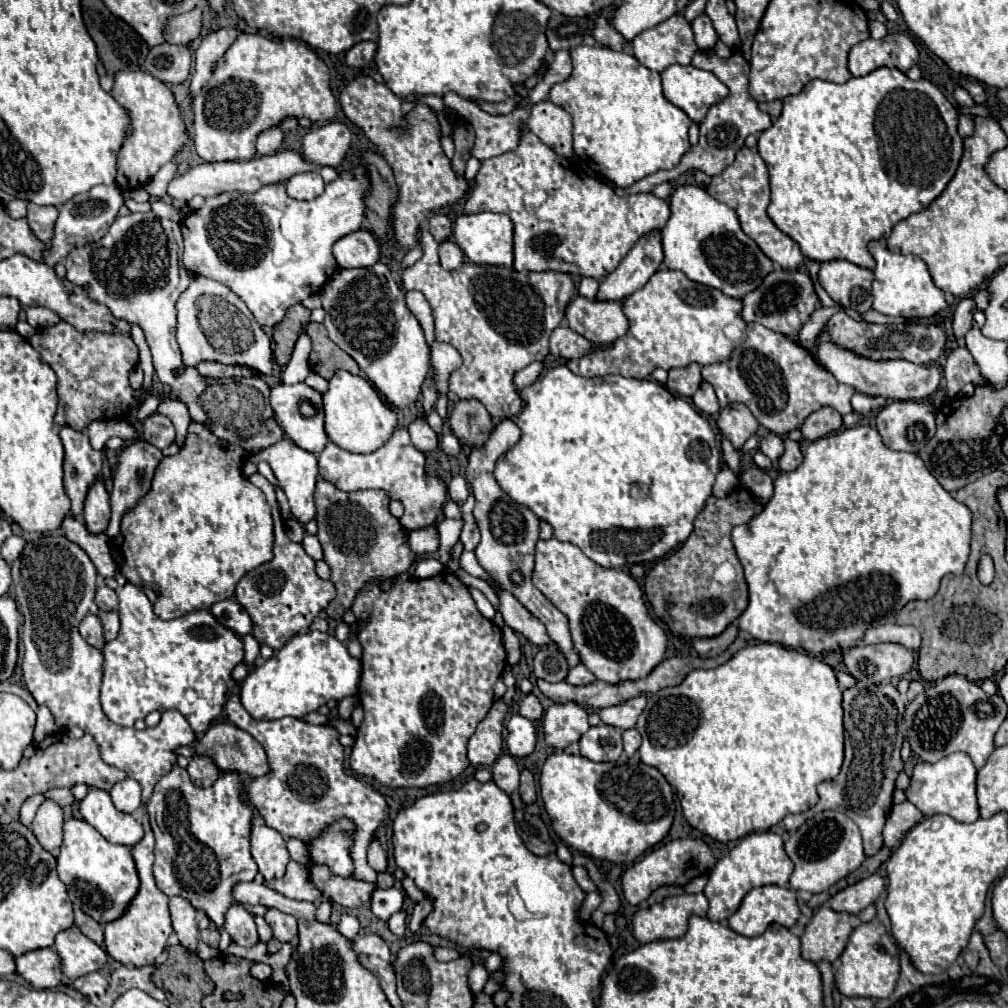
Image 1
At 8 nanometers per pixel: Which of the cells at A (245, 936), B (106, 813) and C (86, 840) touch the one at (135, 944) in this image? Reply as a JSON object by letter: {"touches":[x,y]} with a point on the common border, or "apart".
{"A":"apart","B":{"touches":[143,833]},"C":{"touches":[137,891]}}

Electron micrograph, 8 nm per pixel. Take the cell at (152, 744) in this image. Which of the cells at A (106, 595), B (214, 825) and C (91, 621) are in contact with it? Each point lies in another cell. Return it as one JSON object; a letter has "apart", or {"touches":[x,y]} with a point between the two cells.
{"A":{"touches":[94,596]},"B":{"touches":[159,780]},"C":{"touches":[82,636]}}

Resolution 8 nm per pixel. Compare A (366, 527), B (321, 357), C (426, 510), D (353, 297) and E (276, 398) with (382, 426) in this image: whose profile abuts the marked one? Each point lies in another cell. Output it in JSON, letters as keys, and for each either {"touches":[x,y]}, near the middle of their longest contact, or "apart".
{"A":"apart","B":{"touches":[345,370]},"C":{"touches":[362,453]},"D":{"touches":[378,391]},"E":{"touches":[323,419]}}

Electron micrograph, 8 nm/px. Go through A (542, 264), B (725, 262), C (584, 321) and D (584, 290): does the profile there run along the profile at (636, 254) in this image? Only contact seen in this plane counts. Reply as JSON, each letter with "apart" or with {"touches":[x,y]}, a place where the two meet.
{"A":{"touches":[627,253]},"B":{"touches":[661,248]},"C":{"touches":[607,300]},"D":{"touches":[597,289]}}

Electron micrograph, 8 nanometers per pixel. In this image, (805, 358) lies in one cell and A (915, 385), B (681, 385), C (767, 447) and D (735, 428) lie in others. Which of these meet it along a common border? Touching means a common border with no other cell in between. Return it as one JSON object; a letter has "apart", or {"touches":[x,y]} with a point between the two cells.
{"A":{"touches":[833,375]},"B":{"touches":[701,373]},"C":{"touches":[774,432]},"D":{"touches":[750,411]}}

